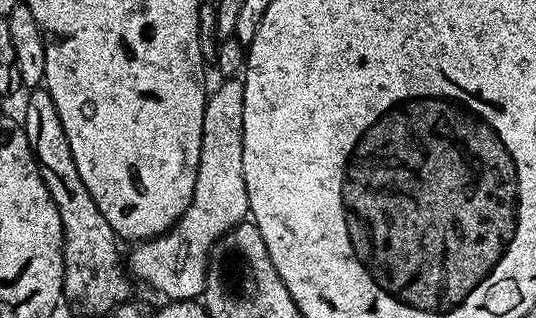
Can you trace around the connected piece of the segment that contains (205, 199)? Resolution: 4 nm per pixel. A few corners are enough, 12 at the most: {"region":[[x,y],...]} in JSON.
{"region":[[243,89],[205,100],[191,205],[127,271],[169,301],[204,296],[209,251],[249,215]]}

